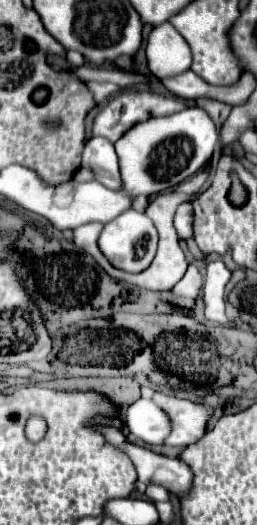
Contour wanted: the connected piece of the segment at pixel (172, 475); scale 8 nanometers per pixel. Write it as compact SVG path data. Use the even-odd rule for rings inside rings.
M101 425L99 433L103 433L103 437L107 437L107 441L111 441L111 445L115 445L117 449L123 449L131 457L131 461L137 469L137 479L143 481L145 485L157 483L157 485L167 487L175 495L183 495L191 487L193 473L183 461L169 459L165 455L153 453L145 447L131 443L125 437L125 433L117 427Z

